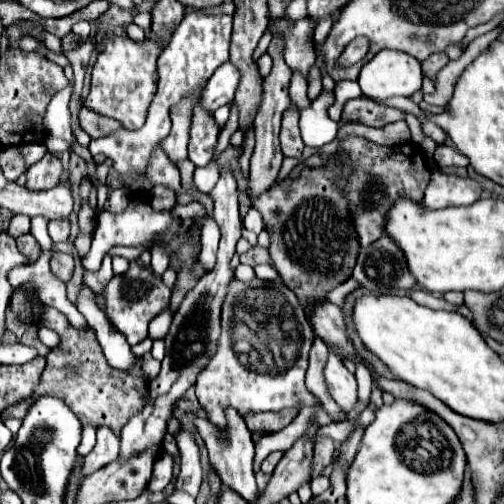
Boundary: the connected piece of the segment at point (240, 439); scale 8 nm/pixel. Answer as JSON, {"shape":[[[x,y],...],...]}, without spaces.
{"shape":[[[225,407],[225,419],[227,419],[227,425],[223,429],[215,427],[211,421],[205,421],[205,419],[197,419],[195,425],[197,425],[197,431],[199,431],[199,435],[203,437],[203,441],[207,445],[211,467],[221,477],[223,485],[231,487],[233,491],[243,495],[243,499],[253,503],[257,499],[257,485],[255,485],[255,475],[253,475],[255,451],[253,451],[251,433],[249,433],[243,417],[237,415],[237,409]]]}

